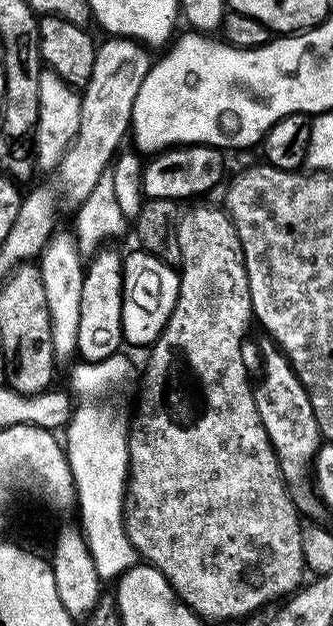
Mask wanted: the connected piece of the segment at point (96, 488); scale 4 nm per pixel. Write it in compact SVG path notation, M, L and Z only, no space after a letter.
M120 350L113 353L111 356L107 358L107 360L103 360L101 362L83 362L76 361L70 365L71 372L69 374L69 386L67 385L68 393L73 397L73 409L70 413L70 419L68 425L65 427L65 433L67 433L66 438L63 438L63 449L65 452L65 456L68 460L68 466L71 468L74 491L75 491L75 502L77 505L77 509L79 508L81 512L81 530L85 536L85 540L88 544L88 548L90 550L90 555L93 558L93 562L95 564L95 568L103 580L115 580L119 578L125 570L129 570L130 567L136 565L137 562L137 553L134 546L130 542L130 538L127 536L125 532L125 517L124 517L124 508L127 504L127 489L128 489L128 474L129 474L129 441L128 435L131 428L131 422L127 420L126 412L119 408L115 404L106 404L103 400L104 396L109 395L111 392L115 391L119 386L123 386L126 384L127 380L133 379L136 374L138 377L139 368L137 370L134 362L125 354L126 351Z

